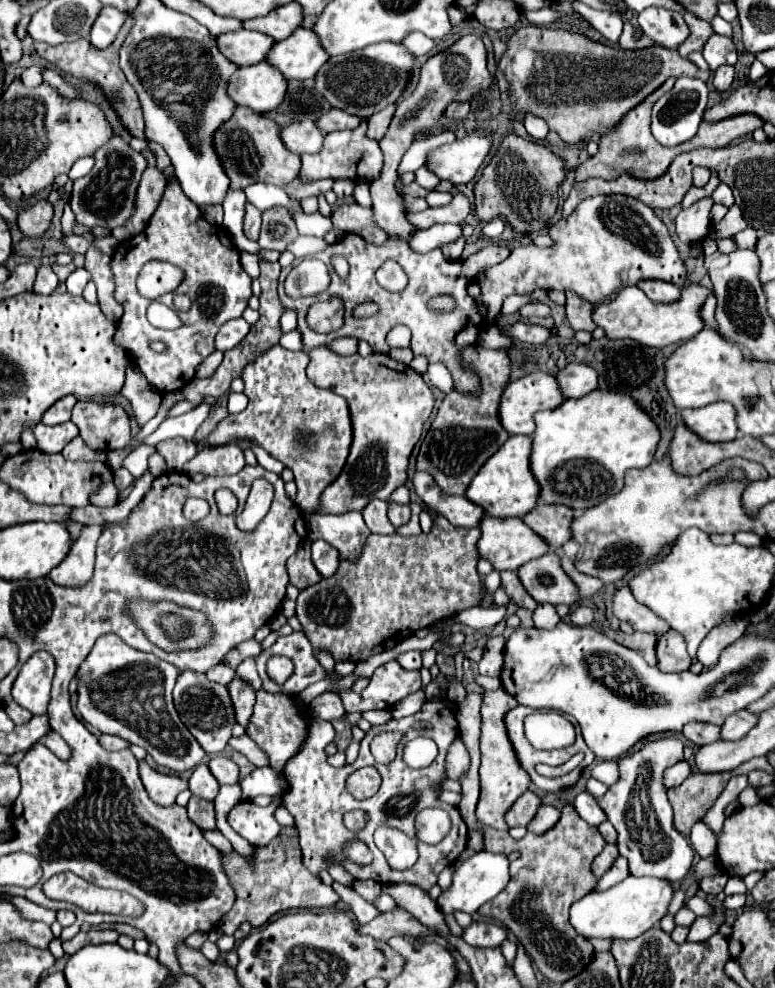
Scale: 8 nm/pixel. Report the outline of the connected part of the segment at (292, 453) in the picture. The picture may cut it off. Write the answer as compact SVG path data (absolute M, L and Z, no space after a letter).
M275 344L269 348L269 352L257 356L257 360L247 364L245 372L241 374L249 398L247 408L221 420L211 436L199 446L199 450L207 444L227 444L235 438L255 440L271 456L293 470L299 490L295 504L303 512L313 514L319 510L321 492L339 476L341 468L345 466L353 440L353 426L347 400L331 390L315 386L305 374L307 364L309 356L305 352L291 352L281 344Z

